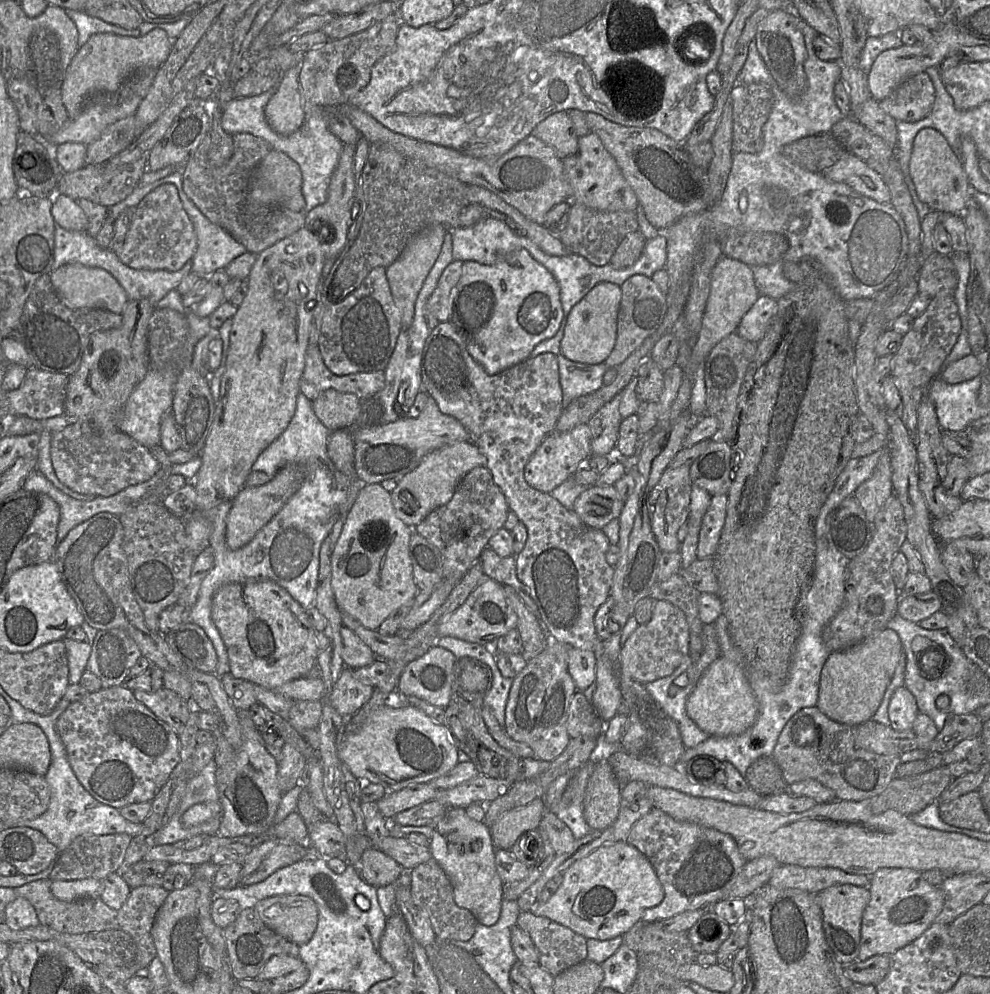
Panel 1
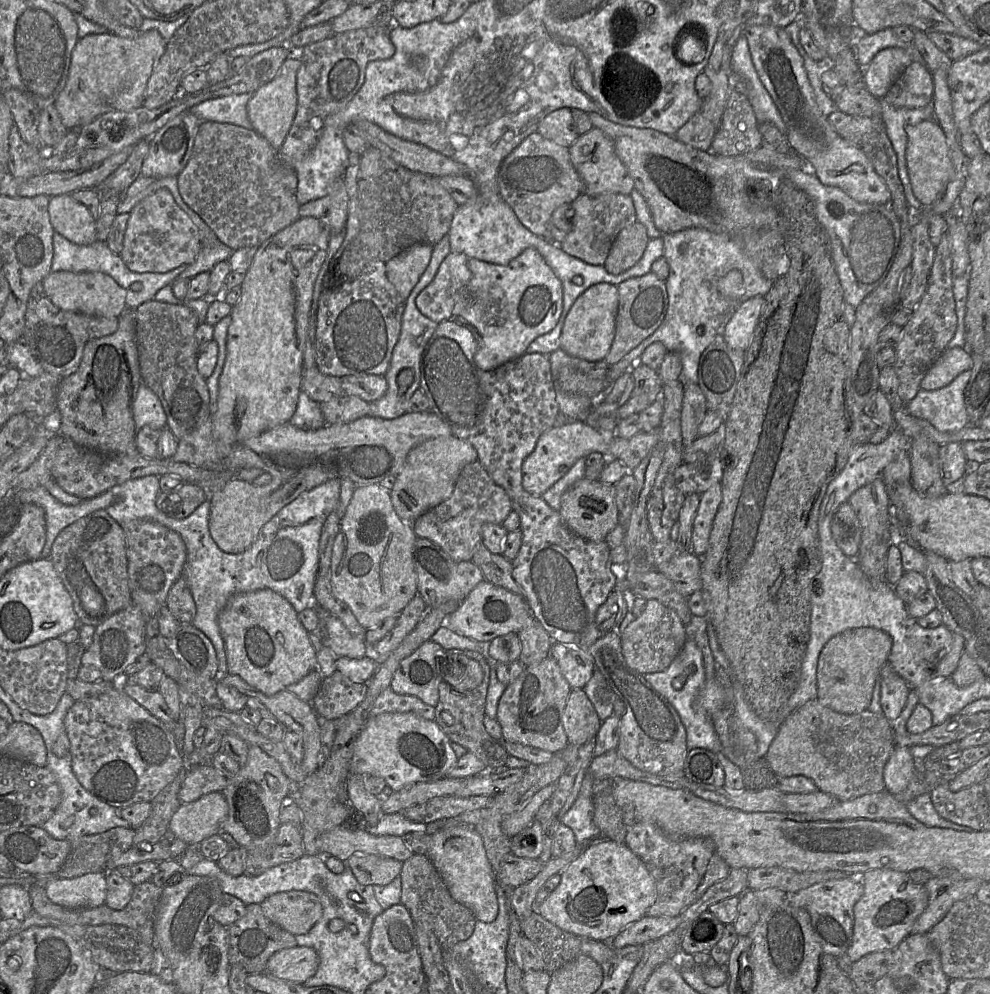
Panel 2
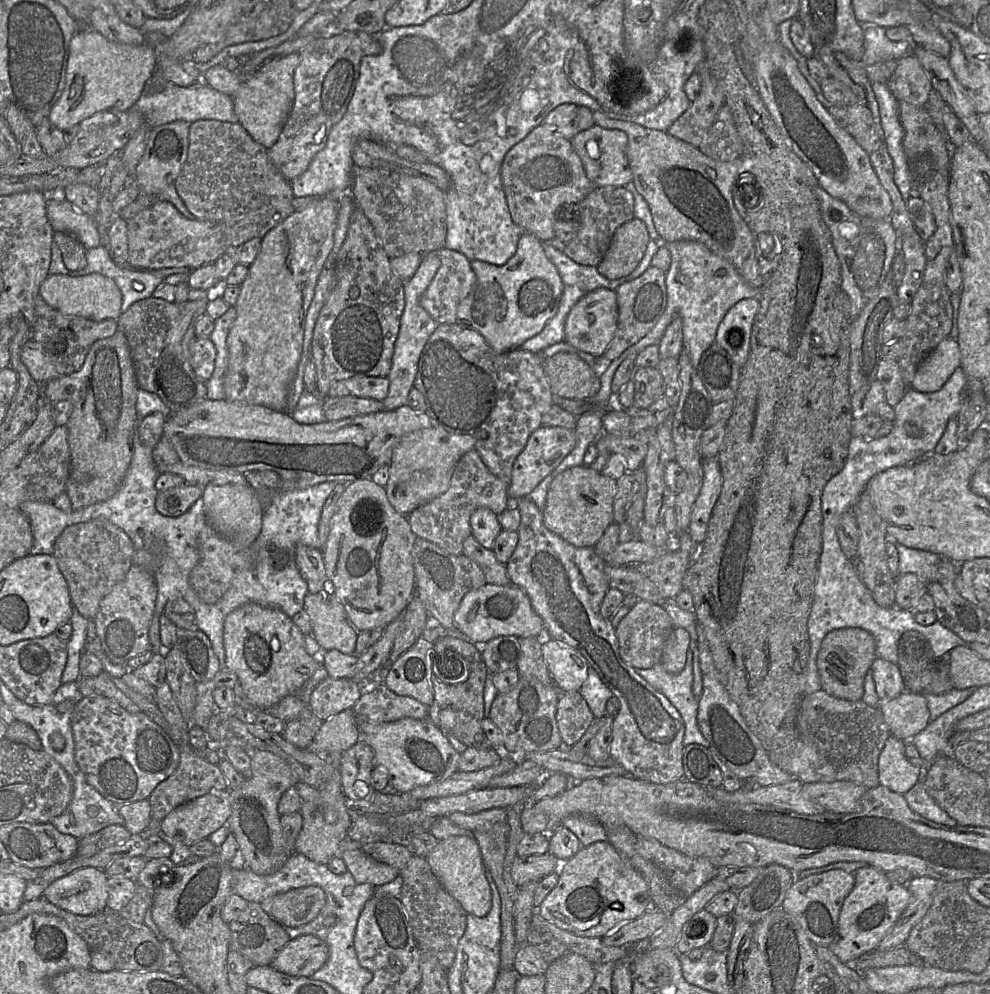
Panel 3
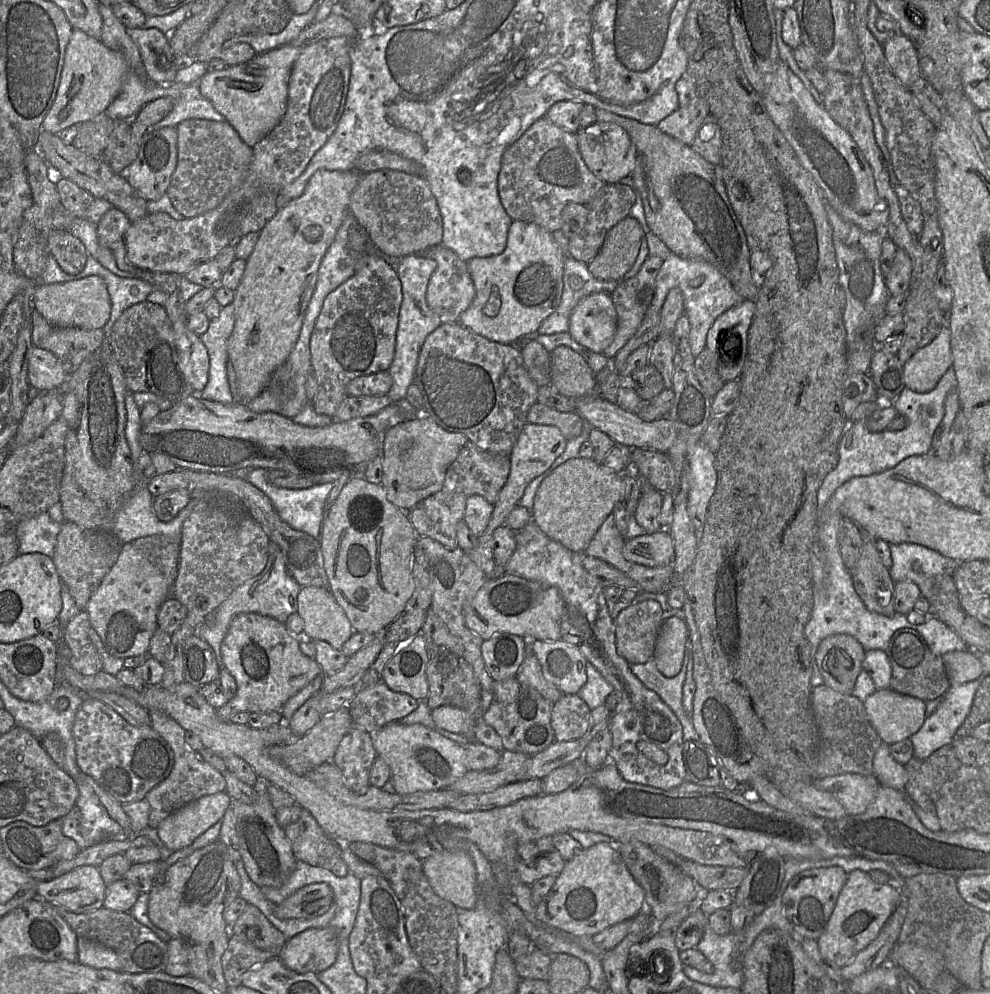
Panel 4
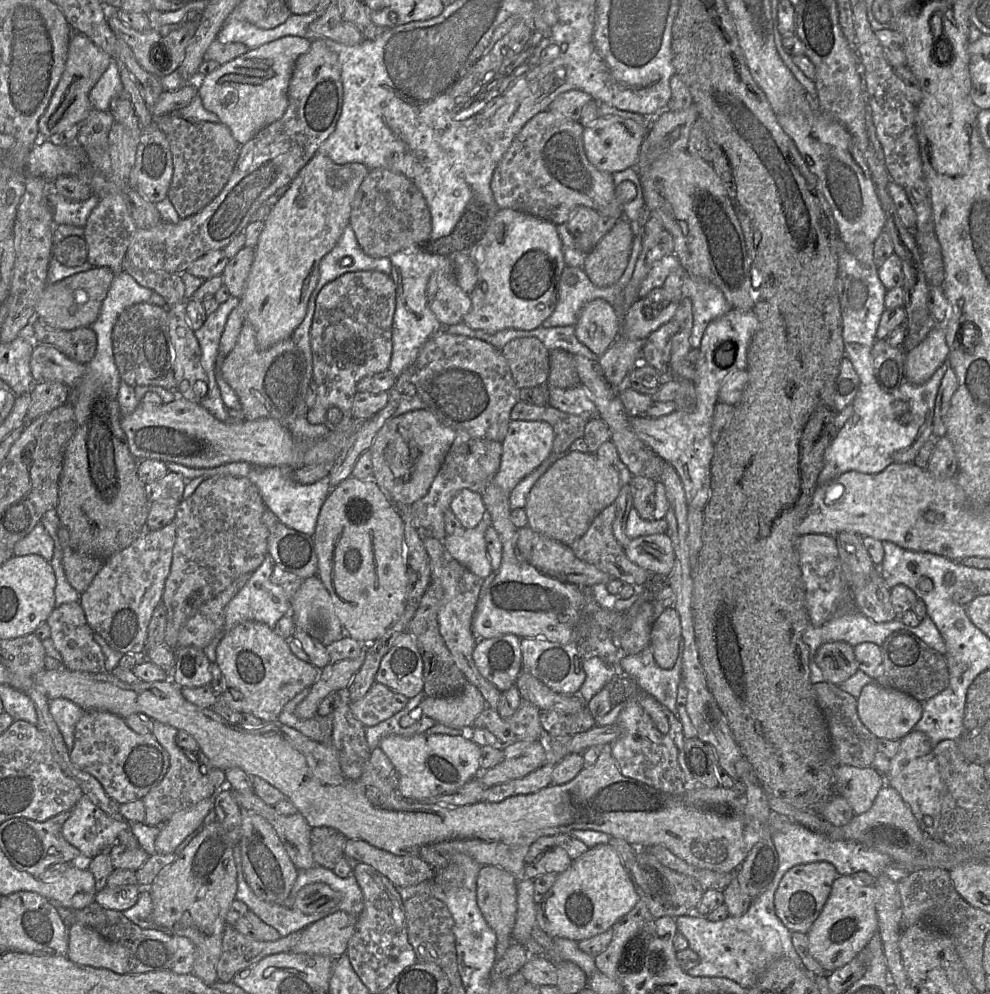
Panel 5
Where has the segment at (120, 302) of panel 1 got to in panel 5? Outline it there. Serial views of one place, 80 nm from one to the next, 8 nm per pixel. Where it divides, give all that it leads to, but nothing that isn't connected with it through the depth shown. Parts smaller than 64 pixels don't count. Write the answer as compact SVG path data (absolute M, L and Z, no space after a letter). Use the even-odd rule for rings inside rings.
M93 267L54 284L47 284L35 305L35 317L46 326L57 330L89 327L99 316L113 278L114 274L109 268Z

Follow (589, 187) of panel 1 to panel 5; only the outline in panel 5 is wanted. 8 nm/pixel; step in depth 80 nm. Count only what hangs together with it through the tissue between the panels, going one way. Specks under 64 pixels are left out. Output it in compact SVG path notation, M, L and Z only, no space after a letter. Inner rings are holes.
M599 116L592 124L584 127L582 133L583 148L588 161L598 170L612 174L628 168L634 168L639 148L649 126L622 118L620 116Z

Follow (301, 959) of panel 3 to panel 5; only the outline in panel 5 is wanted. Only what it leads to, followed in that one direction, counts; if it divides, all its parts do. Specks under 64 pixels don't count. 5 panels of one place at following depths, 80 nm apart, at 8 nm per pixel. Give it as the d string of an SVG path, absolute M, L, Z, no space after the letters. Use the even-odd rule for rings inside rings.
M333 911L301 931L299 941L292 948L295 954L328 956L335 961L346 952L358 917L343 911Z

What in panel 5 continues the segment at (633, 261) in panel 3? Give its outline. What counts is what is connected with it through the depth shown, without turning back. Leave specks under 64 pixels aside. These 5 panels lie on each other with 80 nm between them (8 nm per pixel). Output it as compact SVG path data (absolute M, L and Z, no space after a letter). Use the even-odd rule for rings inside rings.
M622 218L586 254L583 269L595 286L607 287L620 279L628 266L633 239L631 223Z

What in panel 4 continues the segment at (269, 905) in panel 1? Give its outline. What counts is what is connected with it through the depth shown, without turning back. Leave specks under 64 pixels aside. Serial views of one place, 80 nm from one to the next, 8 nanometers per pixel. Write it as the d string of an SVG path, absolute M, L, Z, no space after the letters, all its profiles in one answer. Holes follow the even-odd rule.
M327 883L306 885L274 908L280 919L313 919L326 913L334 901L334 893Z

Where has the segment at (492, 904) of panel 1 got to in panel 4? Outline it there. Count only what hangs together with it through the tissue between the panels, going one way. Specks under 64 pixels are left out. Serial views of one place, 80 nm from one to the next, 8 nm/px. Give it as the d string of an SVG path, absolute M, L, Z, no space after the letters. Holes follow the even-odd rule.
M442 851L422 861L423 873L439 897L458 908L475 908L476 869L466 852Z

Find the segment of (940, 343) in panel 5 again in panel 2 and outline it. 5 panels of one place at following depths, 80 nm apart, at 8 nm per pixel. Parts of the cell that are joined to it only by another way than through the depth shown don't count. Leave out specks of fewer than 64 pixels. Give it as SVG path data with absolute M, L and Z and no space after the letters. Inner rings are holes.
M947 348L926 372L920 389L941 389L949 385L960 373L971 370L972 367L972 357L963 348Z

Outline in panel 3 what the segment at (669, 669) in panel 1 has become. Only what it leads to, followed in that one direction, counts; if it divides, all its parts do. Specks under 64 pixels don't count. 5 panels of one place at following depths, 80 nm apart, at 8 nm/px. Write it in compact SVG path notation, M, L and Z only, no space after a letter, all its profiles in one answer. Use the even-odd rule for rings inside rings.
M639 600L615 629L621 658L634 669L652 668L660 663L665 643L674 628L671 617L661 606Z

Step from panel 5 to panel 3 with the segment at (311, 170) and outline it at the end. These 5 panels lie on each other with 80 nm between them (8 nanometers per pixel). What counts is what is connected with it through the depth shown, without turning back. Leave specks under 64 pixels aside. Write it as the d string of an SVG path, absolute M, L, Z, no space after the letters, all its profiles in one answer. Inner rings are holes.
M317 197L304 210L293 212L261 239L259 252L240 285L234 306L236 318L227 336L228 365L223 382L226 400L286 411L289 388L301 357L306 314L319 275L333 248L337 218L337 199Z

